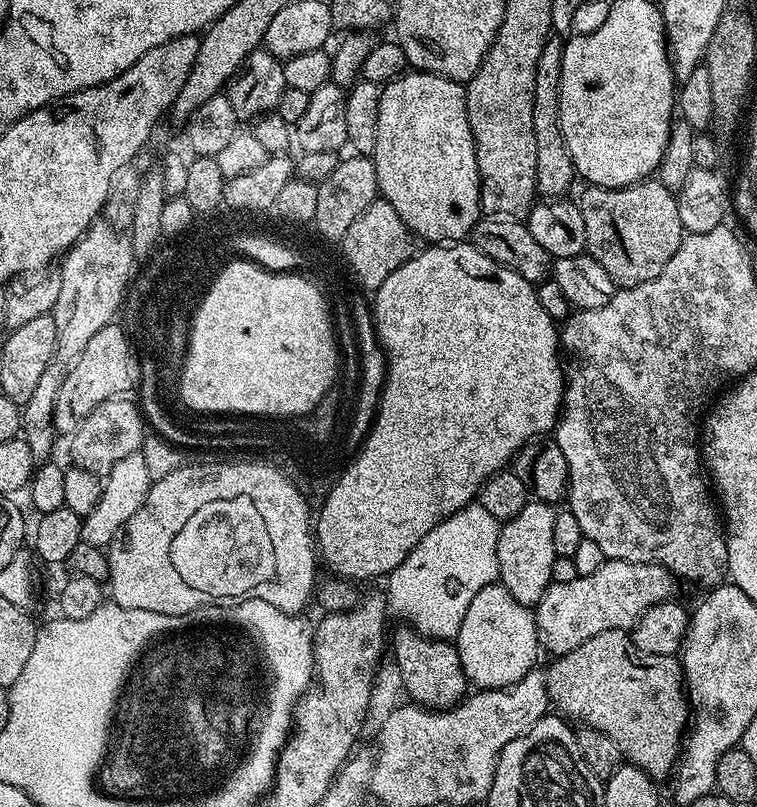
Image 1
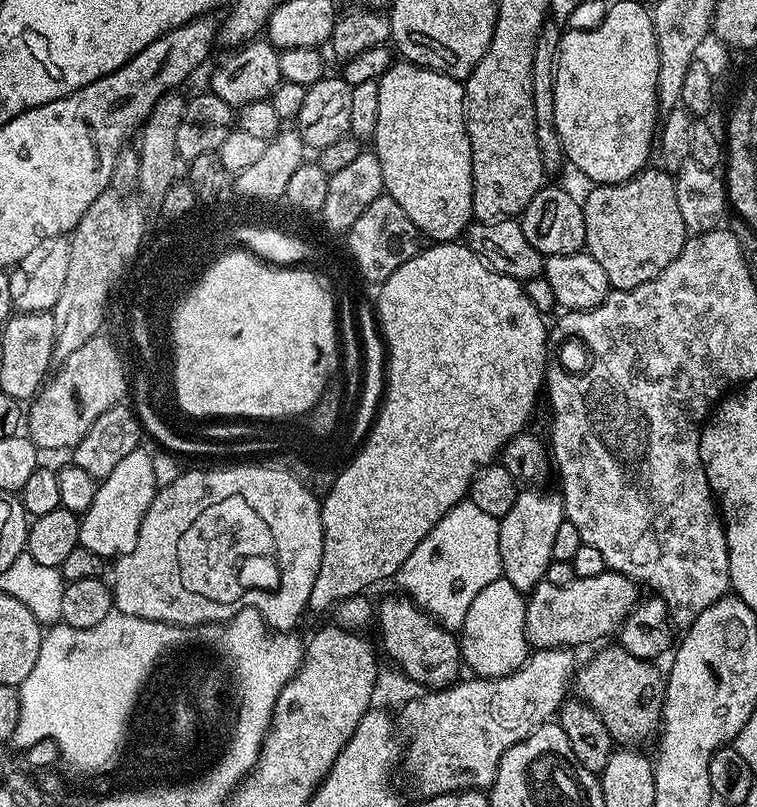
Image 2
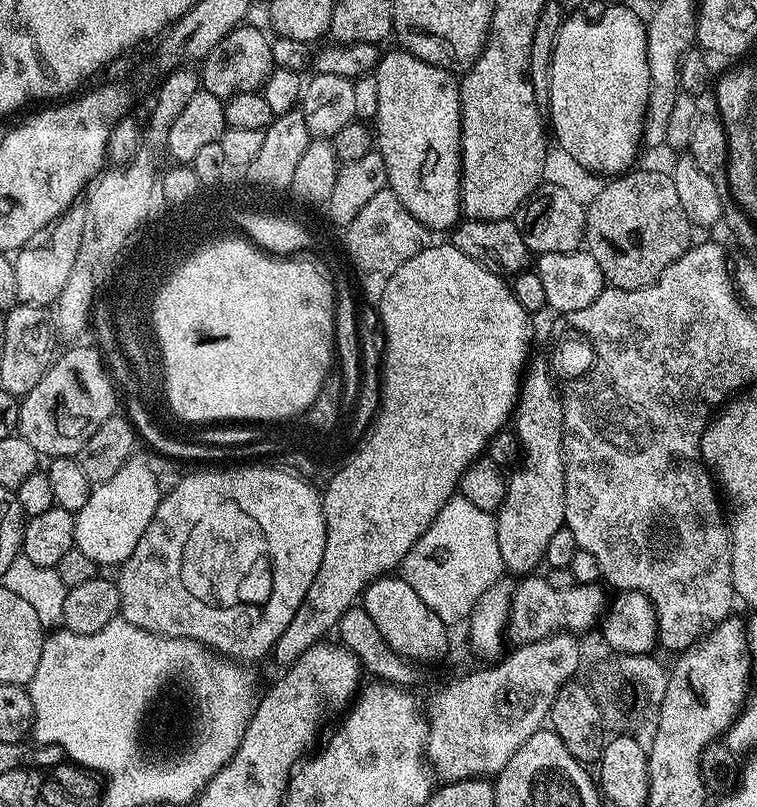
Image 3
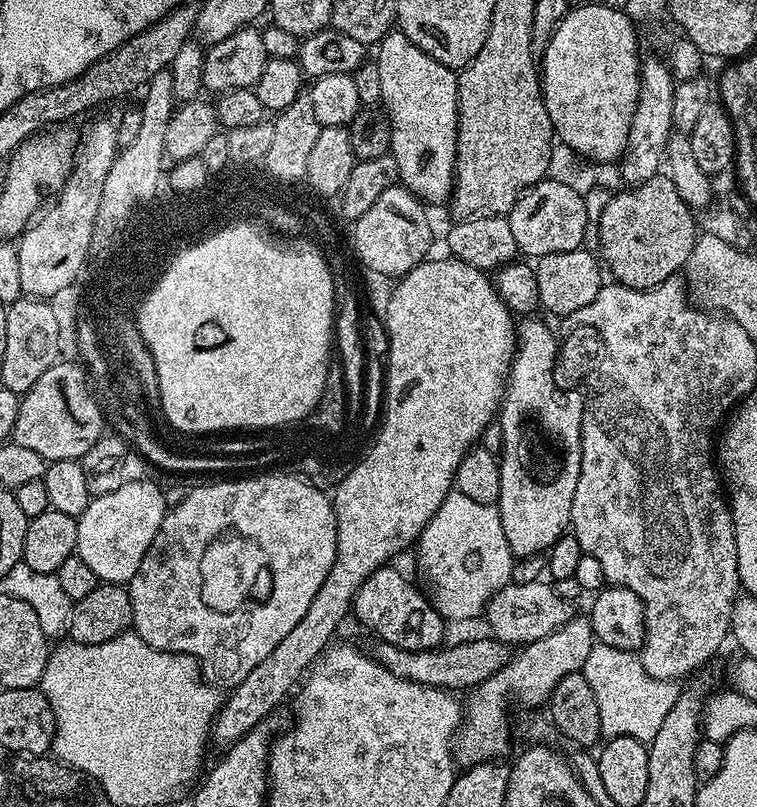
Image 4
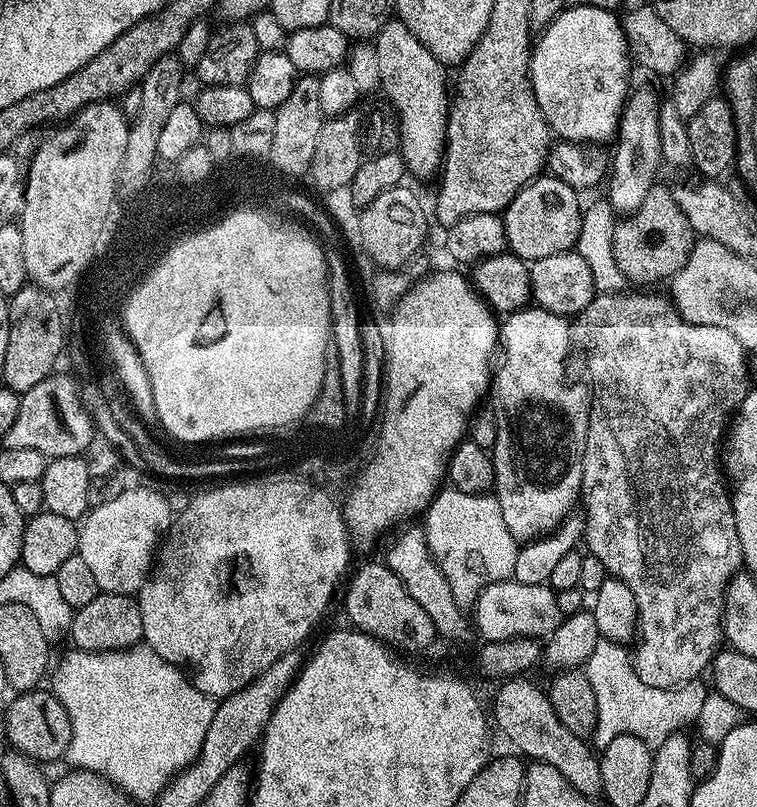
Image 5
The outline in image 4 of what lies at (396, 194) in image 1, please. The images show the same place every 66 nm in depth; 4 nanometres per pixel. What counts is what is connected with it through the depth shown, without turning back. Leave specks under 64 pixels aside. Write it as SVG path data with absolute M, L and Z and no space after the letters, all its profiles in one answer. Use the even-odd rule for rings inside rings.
M399 30L386 33L375 52L382 81L380 104L392 124L390 155L398 164L399 183L425 205L445 203L456 178L457 73L418 50Z

